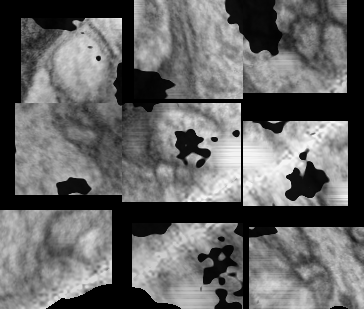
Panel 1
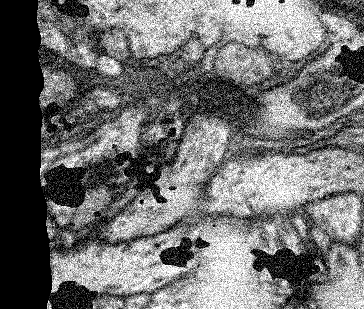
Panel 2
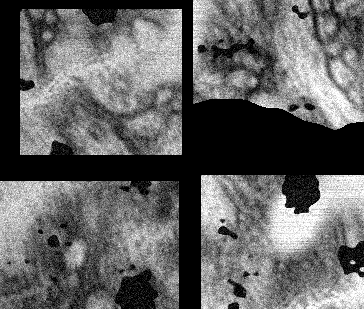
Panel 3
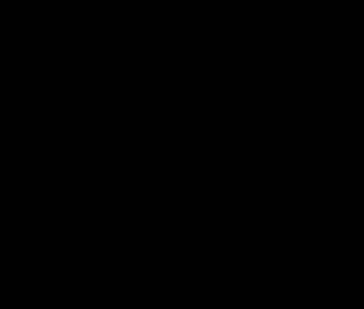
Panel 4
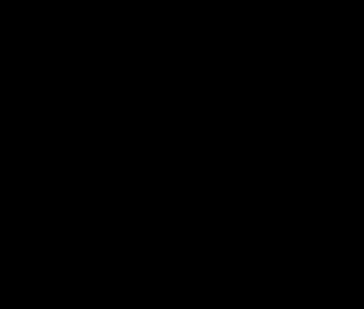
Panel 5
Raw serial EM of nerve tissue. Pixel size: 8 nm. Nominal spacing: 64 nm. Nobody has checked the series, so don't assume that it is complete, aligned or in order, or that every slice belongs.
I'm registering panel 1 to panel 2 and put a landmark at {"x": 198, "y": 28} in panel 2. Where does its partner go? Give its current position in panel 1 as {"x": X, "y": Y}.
{"x": 69, "y": 129}

